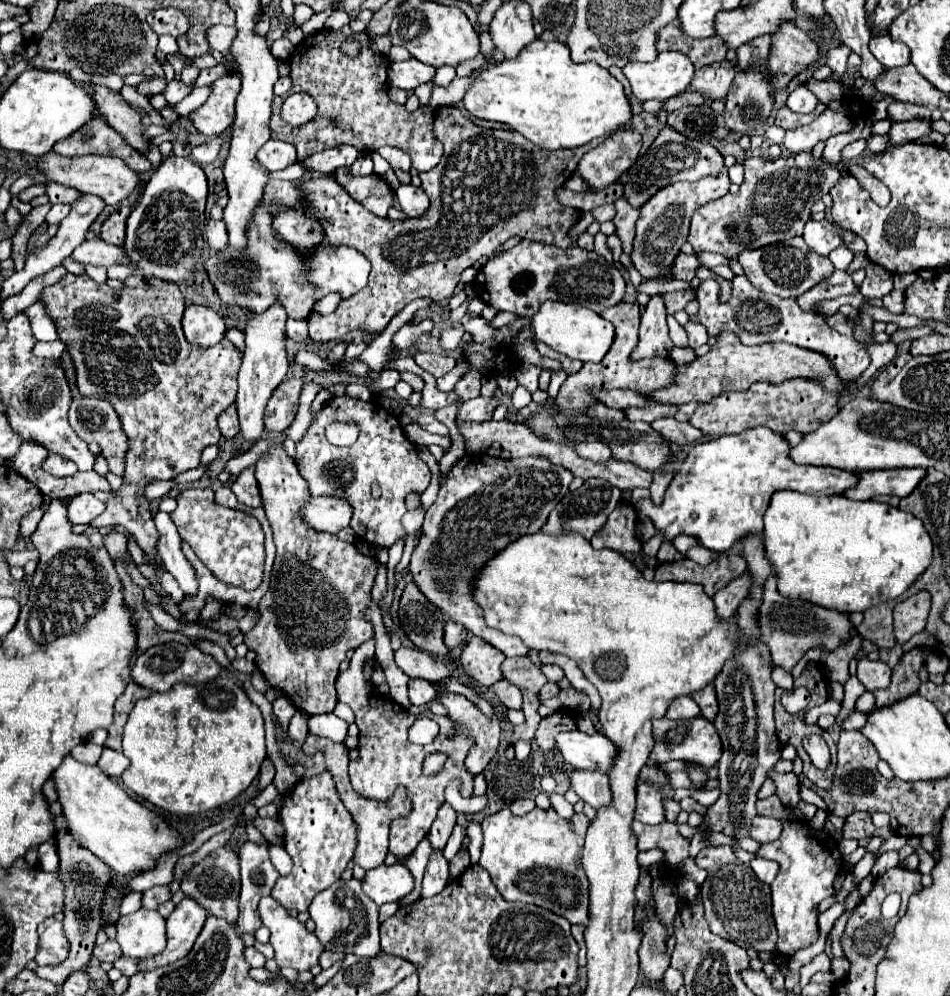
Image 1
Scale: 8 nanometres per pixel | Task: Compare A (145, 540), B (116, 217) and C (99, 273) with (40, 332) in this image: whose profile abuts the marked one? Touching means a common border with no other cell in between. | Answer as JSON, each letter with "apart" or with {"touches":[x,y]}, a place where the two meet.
{"A":{"touches":[51,317]},"B":"apart","C":"apart"}

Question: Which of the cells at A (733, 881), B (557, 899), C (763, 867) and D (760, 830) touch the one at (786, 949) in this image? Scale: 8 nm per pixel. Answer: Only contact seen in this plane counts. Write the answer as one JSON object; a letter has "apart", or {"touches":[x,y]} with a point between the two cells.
{"A":{"touches":[773,918]},"B":"apart","C":{"touches":[773,861]},"D":{"touches":[777,838]}}

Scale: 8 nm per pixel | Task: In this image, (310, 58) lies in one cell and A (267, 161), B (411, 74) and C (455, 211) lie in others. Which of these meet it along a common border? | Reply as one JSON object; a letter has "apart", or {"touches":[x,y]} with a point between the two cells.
{"A":{"touches":[289,143]},"B":{"touches":[386,75]},"C":{"touches":[439,141]}}

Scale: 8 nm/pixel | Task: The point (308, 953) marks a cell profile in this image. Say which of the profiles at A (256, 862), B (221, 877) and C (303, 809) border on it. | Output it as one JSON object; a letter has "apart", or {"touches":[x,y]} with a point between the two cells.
{"A":{"touches":[257,908]},"B":"apart","C":{"touches":[279,902]}}

